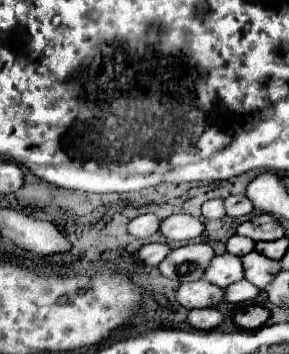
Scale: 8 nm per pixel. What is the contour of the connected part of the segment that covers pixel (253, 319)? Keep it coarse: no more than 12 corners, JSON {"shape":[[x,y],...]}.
{"shape":[[247,305],[233,311],[241,329],[253,331],[265,325],[269,309]]}

